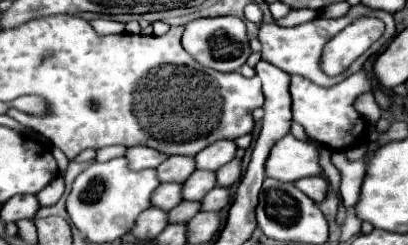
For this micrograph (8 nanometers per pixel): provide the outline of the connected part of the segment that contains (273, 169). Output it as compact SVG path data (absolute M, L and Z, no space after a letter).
M287 134L273 144L265 162L265 176L283 182L295 182L299 178L317 176L321 174L317 160L317 148L313 144L301 142Z

